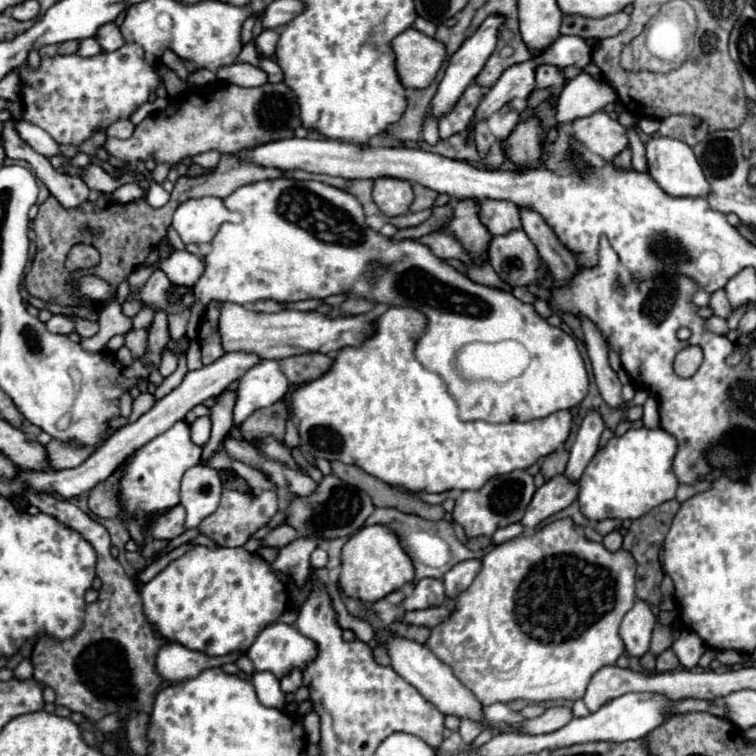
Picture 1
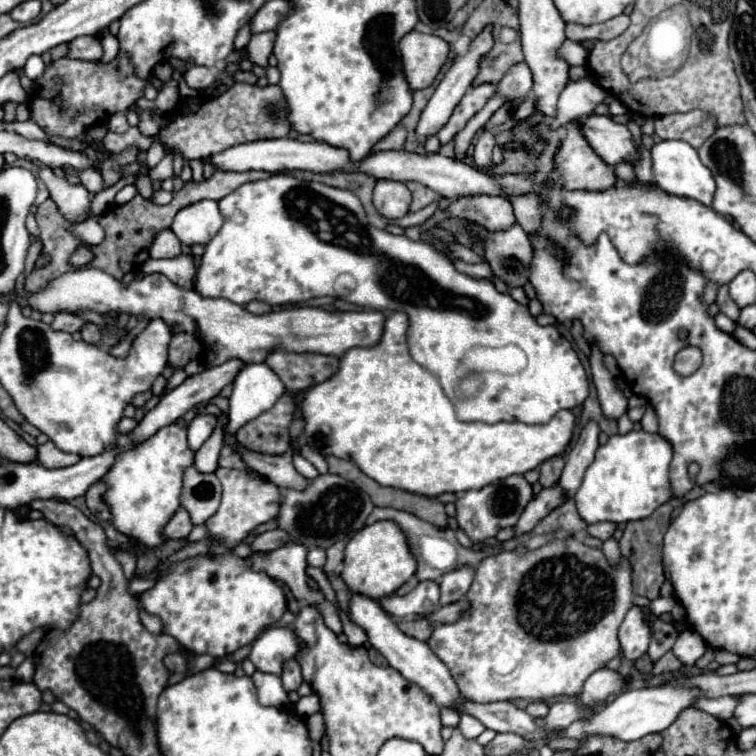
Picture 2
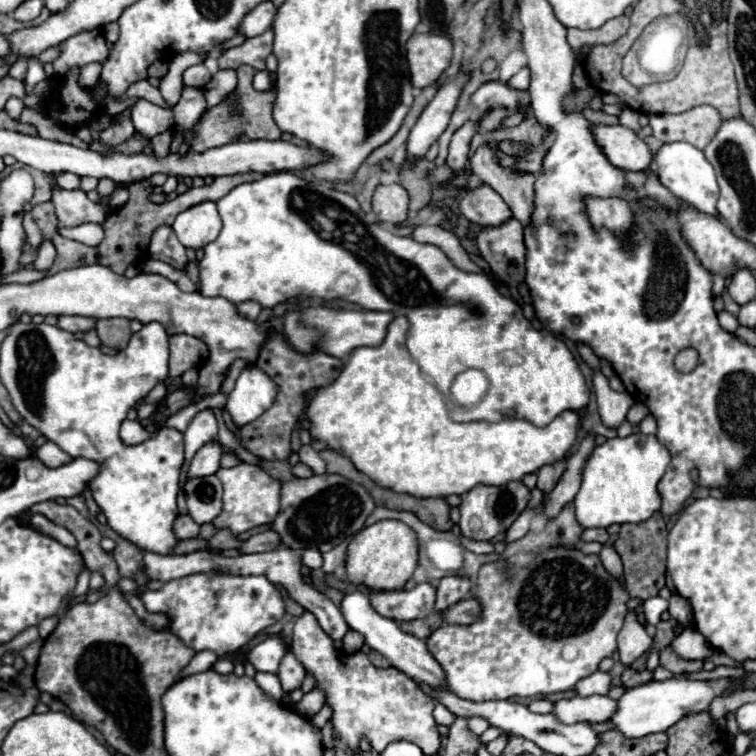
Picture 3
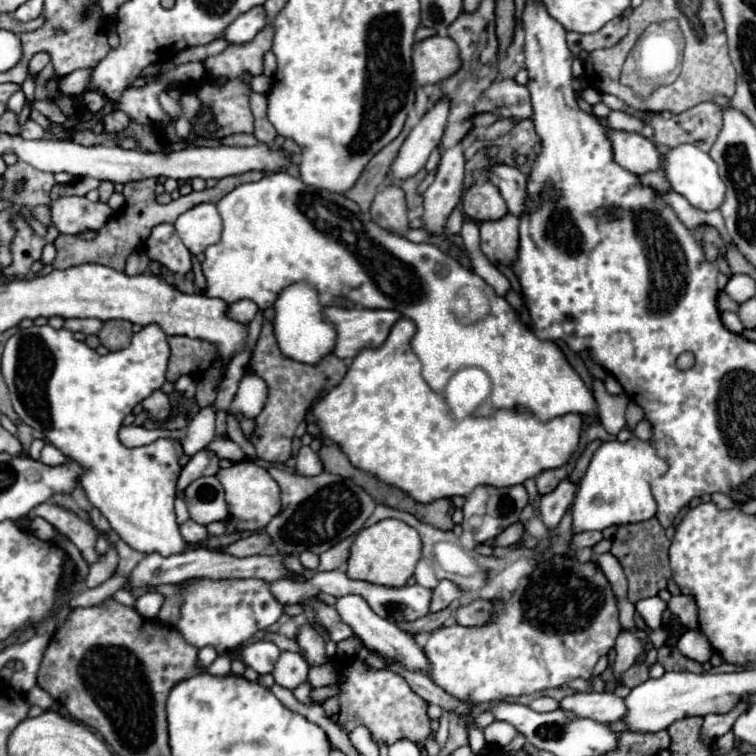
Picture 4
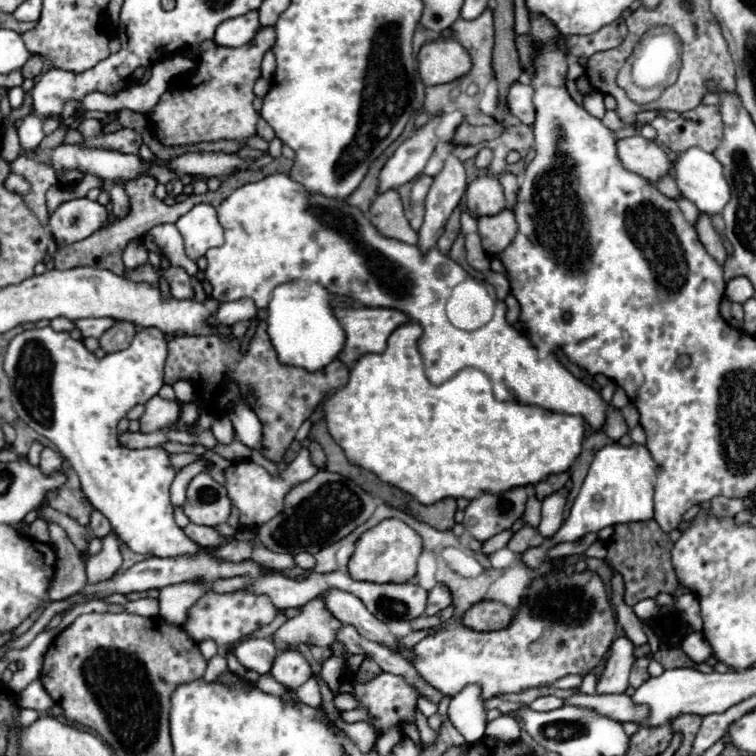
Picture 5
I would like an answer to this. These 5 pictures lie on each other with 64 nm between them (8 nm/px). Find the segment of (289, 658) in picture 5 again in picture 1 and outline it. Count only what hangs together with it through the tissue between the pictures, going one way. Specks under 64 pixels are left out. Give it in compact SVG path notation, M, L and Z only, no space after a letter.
M294 668L290 674L286 674L280 680L280 686L282 686L284 692L296 692L302 686L302 672L298 668Z

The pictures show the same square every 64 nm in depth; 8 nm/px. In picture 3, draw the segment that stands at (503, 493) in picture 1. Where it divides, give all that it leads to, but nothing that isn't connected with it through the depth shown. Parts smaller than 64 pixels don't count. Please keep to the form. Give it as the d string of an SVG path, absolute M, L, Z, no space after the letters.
M512 482L506 486L476 486L470 492L462 494L462 504L460 504L460 530L464 536L472 540L492 540L496 534L506 532L510 524L524 512L528 500L530 500L530 490L522 482Z

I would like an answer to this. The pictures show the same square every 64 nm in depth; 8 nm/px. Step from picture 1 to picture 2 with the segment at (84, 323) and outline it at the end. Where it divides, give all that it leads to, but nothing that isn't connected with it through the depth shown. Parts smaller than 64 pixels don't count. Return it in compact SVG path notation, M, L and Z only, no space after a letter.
M86 324L82 328L82 340L88 342L88 344L98 346L100 344L100 328L96 324Z

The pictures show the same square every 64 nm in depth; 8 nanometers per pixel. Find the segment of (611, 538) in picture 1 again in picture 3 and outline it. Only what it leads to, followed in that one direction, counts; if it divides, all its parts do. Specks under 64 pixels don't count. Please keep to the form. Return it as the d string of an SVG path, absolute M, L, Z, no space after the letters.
M604 546L602 552L598 554L604 568L608 570L608 574L612 578L616 578L620 584L624 584L624 574L622 574L622 562L620 562L620 556L616 554L616 550L612 546Z

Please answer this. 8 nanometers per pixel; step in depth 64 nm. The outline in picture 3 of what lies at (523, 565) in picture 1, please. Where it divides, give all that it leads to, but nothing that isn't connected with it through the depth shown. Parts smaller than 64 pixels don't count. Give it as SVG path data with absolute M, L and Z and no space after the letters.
M550 548L542 554L538 554L528 568L520 570L514 578L508 578L506 570L502 564L484 564L478 572L478 582L476 582L476 598L482 604L482 618L470 626L440 626L430 638L426 638L426 646L430 654L436 658L436 662L444 670L444 684L450 692L464 700L472 702L486 702L486 700L508 700L514 696L538 696L538 694L552 694L552 692L564 692L572 690L576 680L582 680L584 676L590 676L598 670L598 664L602 658L612 656L616 650L616 636L624 624L626 618L626 602L628 602L628 592L622 588L622 584L616 584L612 576L604 570L600 564L598 556L586 556L580 550L568 550L568 548Z

